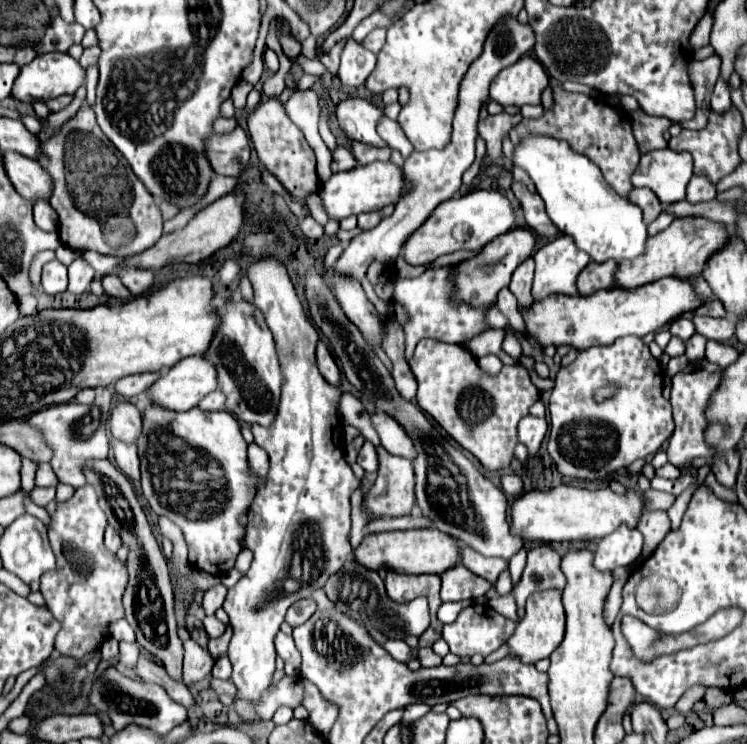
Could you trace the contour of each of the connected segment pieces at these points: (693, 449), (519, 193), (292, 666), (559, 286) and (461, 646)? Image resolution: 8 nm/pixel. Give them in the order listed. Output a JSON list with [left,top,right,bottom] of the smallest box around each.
[[667,362,723,466],[511,182,559,238],[275,632,299,676],[533,236,591,300],[443,604,517,656]]

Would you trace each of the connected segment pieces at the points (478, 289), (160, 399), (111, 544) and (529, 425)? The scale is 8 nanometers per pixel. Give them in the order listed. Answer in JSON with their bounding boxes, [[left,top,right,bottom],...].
[[459,228,535,304],[149,356,219,410],[105,526,121,554],[519,416,547,460]]

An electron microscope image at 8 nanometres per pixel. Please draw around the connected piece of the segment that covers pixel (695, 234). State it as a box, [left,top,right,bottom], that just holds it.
[619,216,731,288]

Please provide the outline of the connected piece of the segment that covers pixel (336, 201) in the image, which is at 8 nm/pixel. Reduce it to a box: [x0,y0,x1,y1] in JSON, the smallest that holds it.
[319,162,403,220]

